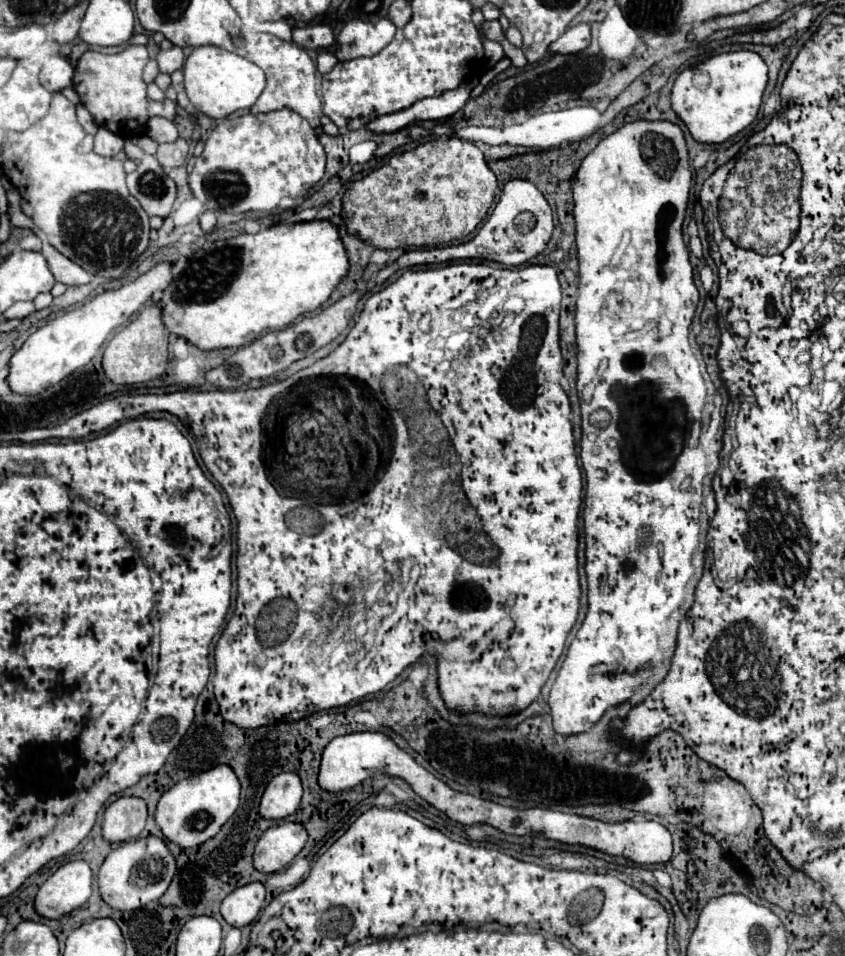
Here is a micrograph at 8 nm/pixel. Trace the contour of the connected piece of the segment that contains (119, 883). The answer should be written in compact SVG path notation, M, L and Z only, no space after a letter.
M158 836L140 838L114 848L98 872L98 886L104 902L116 910L136 910L152 900L158 900L170 886L176 874L176 860L170 848Z

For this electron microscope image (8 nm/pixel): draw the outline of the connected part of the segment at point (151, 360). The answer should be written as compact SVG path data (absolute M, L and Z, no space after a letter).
M152 304L144 308L138 318L134 318L126 328L114 334L114 338L106 344L102 360L106 376L114 384L138 384L162 376L168 366L168 336L170 332L162 322L162 306Z

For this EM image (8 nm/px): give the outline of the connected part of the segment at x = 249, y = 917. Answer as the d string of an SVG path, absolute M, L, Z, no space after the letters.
M250 882L246 886L236 888L222 900L220 914L228 924L242 928L256 920L256 916L260 914L260 908L264 904L264 898L266 898L264 884Z

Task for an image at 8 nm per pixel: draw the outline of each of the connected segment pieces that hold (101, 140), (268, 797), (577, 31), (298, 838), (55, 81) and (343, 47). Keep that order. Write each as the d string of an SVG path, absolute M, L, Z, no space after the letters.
M98 128L96 132L96 142L94 142L94 152L100 156L116 156L124 148L124 138L108 132L106 128Z
M282 772L274 776L262 796L260 816L280 820L294 814L302 802L302 782L296 772Z
M578 24L570 26L558 40L554 40L548 50L558 52L558 54L576 54L584 48L590 46L590 26L588 24Z
M282 822L268 828L256 844L254 866L260 872L272 874L286 868L304 848L308 832L298 822Z
M54 56L44 64L40 72L40 84L50 92L60 92L62 88L72 86L72 76L74 76L72 64L62 56Z
M382 18L378 22L350 20L336 40L336 58L354 60L360 56L374 56L386 48L396 34L396 26Z

